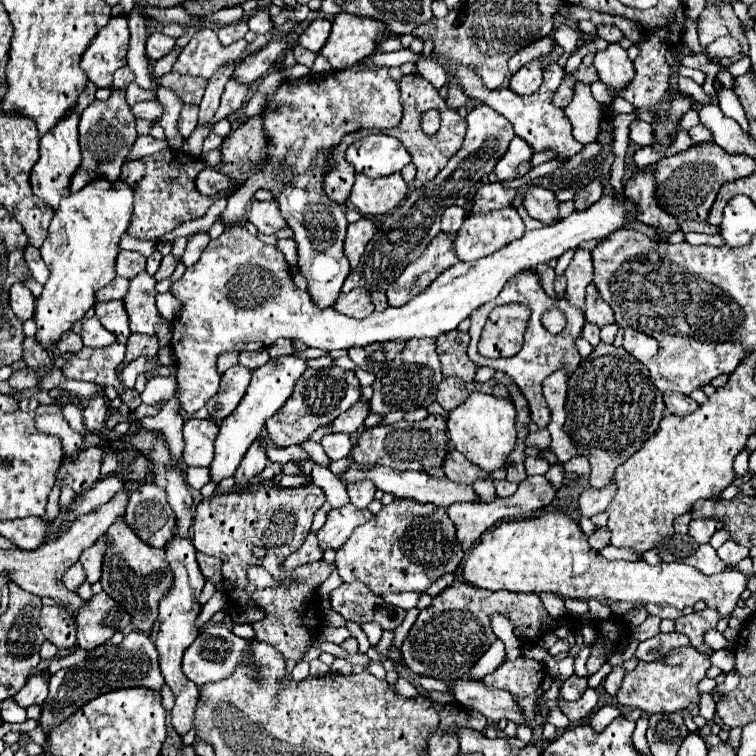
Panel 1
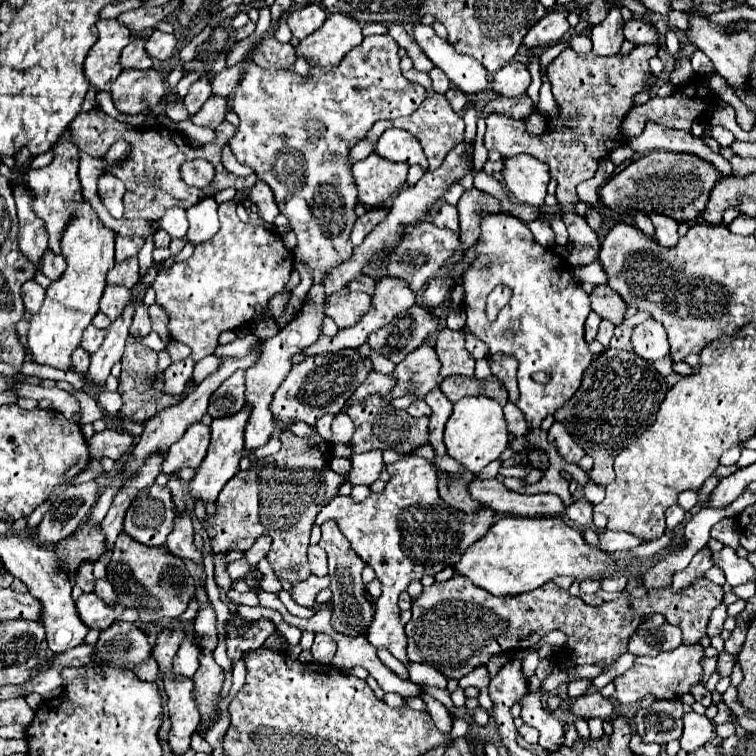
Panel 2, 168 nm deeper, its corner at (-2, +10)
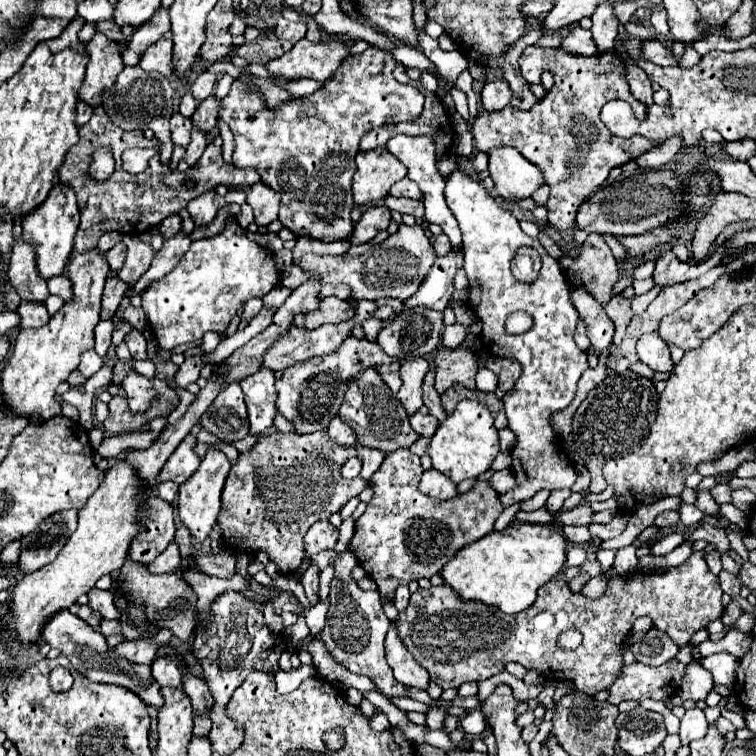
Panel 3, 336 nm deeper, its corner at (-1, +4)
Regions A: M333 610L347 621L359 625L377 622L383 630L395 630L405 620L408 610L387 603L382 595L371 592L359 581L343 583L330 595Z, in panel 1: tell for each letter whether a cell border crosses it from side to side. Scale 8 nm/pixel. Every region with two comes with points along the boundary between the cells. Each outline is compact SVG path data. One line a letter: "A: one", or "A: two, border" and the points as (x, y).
A: one

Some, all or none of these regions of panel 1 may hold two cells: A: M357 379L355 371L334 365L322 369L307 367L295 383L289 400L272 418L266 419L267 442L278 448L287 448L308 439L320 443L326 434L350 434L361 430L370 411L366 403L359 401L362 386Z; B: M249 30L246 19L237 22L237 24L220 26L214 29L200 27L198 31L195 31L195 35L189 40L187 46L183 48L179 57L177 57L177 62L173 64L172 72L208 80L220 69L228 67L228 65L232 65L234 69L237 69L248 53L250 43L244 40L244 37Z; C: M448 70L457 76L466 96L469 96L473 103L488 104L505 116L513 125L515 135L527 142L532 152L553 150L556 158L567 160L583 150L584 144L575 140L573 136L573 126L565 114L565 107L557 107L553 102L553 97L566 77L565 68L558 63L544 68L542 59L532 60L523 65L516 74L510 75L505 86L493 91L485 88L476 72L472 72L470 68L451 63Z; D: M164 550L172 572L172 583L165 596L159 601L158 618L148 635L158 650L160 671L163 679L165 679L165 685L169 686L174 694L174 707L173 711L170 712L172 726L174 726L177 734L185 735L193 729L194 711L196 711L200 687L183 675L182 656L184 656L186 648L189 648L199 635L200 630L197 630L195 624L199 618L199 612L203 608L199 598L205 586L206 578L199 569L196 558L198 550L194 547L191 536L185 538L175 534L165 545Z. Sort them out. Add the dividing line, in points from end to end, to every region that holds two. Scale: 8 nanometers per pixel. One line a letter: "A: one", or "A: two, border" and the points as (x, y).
A: two, border (358, 401), (327, 424), (319, 426), (308, 438)
B: two, border (217, 28), (215, 34), (222, 45), (228, 45), (237, 39), (243, 39)
C: two, border (544, 68), (541, 83), (531, 93), (525, 95), (518, 94), (506, 85)
D: one

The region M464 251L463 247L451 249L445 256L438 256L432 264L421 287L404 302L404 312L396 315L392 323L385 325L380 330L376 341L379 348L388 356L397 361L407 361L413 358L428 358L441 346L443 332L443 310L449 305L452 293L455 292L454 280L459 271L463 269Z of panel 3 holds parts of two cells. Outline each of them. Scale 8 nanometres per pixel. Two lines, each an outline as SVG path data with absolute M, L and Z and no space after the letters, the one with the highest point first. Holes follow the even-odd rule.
M463 247L451 249L445 256L438 256L432 264L421 287L404 302L405 309L424 306L431 310L443 312L455 292L454 280L463 269Z
M424 306L405 309L404 312L396 315L392 323L385 325L380 330L376 341L379 348L388 356L392 356L397 361L407 361L413 358L428 358L441 346L443 332L443 312L431 310Z

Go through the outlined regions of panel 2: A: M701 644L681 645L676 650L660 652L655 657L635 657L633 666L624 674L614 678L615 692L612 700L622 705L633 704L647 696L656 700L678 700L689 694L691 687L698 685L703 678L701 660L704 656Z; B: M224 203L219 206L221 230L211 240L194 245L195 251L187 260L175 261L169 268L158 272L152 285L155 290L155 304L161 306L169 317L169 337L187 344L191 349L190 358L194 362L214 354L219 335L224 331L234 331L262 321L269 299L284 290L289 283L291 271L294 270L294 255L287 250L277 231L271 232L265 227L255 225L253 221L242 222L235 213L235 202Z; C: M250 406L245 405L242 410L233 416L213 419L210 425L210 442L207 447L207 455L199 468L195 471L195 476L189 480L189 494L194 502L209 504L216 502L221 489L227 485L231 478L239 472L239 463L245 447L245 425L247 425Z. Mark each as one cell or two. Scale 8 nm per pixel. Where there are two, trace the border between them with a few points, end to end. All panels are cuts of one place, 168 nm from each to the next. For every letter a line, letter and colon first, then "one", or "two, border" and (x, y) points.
A: one
B: one
C: one

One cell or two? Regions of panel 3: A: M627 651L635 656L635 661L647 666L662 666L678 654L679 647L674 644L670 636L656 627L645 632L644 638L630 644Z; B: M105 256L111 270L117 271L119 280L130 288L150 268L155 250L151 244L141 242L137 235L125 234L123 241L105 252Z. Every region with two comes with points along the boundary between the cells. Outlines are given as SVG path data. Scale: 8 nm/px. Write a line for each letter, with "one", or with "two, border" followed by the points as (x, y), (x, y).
A: one
B: two, border (123, 240), (126, 247), (126, 255), (122, 265), (116, 270)

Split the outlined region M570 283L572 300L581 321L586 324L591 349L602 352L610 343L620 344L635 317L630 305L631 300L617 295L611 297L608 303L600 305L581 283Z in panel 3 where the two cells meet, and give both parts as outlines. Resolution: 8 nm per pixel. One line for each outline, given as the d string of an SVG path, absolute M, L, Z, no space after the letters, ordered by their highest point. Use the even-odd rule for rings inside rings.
M574 281L570 283L572 300L574 306L577 307L581 321L586 324L591 349L602 352L610 346L610 343L613 343L615 326L606 315L603 305L597 303L581 283L574 283Z
M617 295L611 297L608 303L603 304L606 315L612 320L615 326L613 344L620 344L622 342L631 320L635 317L630 301L628 298Z

